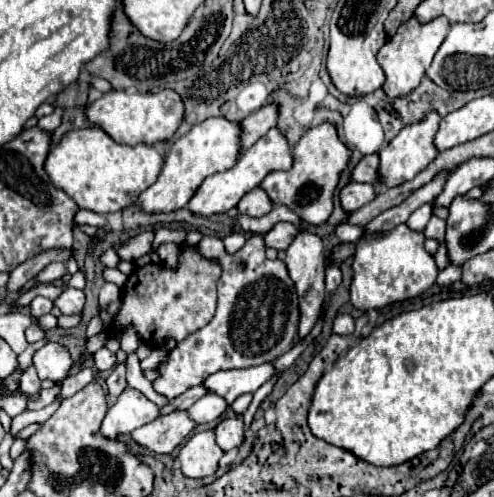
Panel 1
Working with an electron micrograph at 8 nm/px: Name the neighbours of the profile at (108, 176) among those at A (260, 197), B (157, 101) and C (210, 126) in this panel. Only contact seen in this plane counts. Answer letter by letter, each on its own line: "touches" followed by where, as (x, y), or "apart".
A: apart
B: touches (122, 142)
C: touches (155, 181)

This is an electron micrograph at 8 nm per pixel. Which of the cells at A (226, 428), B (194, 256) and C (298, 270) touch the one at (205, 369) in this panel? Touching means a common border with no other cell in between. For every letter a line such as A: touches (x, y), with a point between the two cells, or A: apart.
A: apart
B: touches (216, 290)
C: touches (297, 294)

